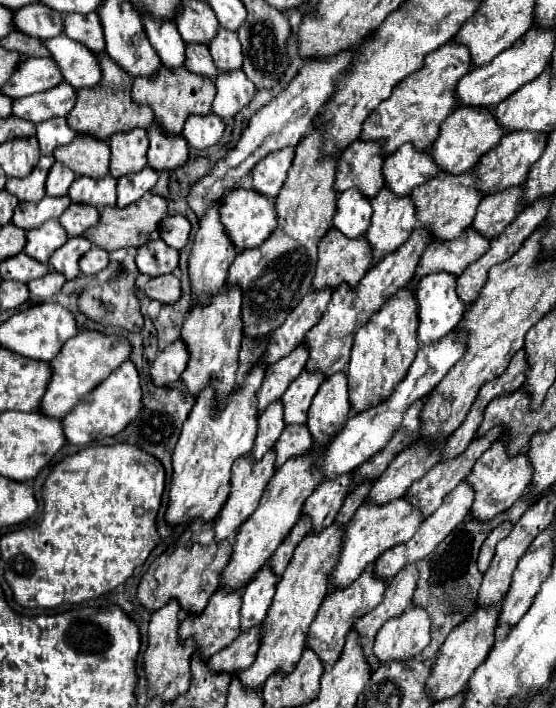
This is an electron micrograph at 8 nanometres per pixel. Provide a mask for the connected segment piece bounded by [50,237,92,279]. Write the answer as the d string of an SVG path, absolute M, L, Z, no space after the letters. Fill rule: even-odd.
M72 237L60 249L56 249L52 253L50 265L58 273L64 273L66 279L74 279L80 275L80 269L78 269L80 255L84 255L90 247L92 247L92 243L88 243L84 237Z

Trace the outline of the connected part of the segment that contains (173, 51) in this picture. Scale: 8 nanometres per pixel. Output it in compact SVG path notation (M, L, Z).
M142 15L144 31L148 35L150 45L160 55L166 67L180 67L184 65L184 41L172 21L158 21L152 15Z

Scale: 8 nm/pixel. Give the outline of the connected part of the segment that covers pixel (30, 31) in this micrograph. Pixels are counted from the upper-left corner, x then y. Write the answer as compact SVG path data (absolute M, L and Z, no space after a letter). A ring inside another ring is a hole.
M30 3L14 11L12 23L14 31L34 39L48 39L60 35L60 17L62 13L52 13L52 9L44 9L44 5Z

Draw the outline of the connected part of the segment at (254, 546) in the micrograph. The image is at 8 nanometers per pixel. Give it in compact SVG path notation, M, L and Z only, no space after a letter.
M312 451L310 455L288 459L272 477L268 487L264 489L264 495L260 499L258 509L248 517L236 535L236 541L232 545L232 555L228 565L222 569L222 587L226 589L240 589L242 585L250 583L254 575L268 563L280 541L290 533L290 529L296 525L300 519L300 509L308 495L320 485L322 475L312 473L312 461L318 457L318 451Z

